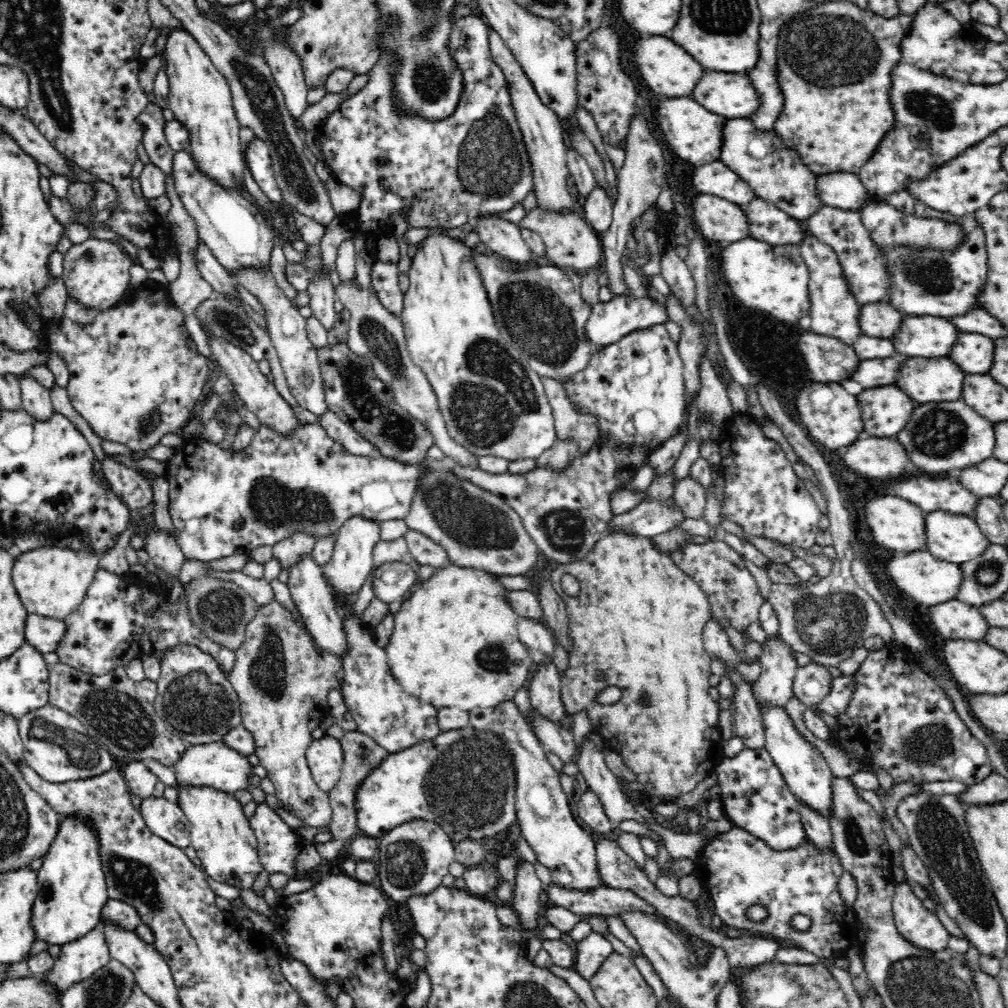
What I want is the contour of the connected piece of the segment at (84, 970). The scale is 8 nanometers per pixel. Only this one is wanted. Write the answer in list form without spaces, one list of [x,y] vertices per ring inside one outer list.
[[[94,929],[78,940],[61,945],[60,954],[48,972],[43,975],[29,972],[28,976],[42,979],[60,999],[70,987],[90,978],[110,959],[104,932]]]

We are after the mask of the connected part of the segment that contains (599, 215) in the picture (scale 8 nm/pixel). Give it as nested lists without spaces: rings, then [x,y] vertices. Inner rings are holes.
[[[596,186],[584,204],[584,218],[598,234],[606,232],[613,221],[613,204],[604,189]]]

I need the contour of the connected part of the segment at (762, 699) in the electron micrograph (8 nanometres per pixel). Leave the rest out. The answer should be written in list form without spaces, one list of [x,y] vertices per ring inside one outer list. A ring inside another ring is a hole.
[[[776,635],[767,637],[758,657],[760,676],[750,679],[752,697],[762,707],[784,709],[793,697],[792,684],[798,664],[792,657],[792,648]]]

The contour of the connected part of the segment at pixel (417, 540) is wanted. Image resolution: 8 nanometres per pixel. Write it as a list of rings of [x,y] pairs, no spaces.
[[[409,530],[405,536],[410,554],[420,565],[434,566],[434,568],[446,568],[452,562],[442,546],[420,532]]]

